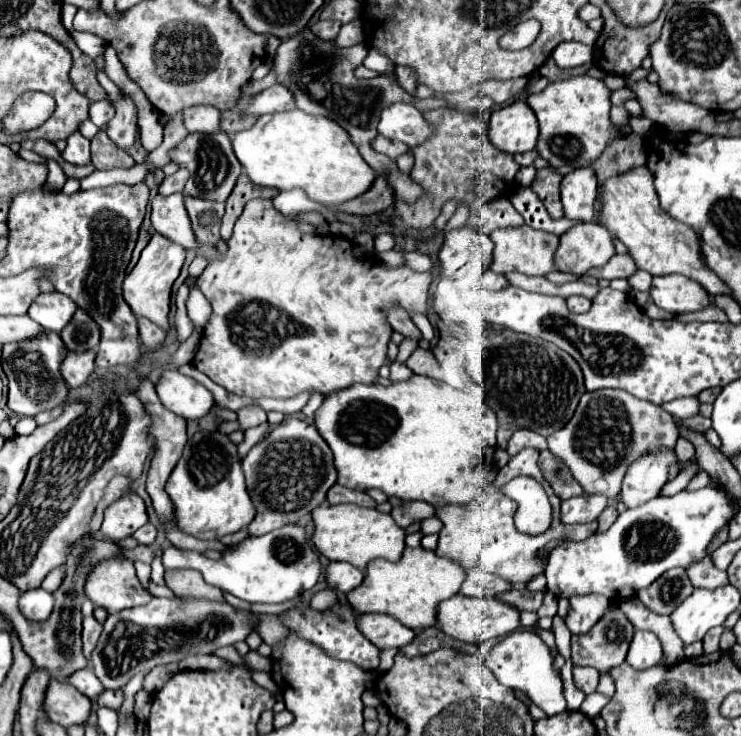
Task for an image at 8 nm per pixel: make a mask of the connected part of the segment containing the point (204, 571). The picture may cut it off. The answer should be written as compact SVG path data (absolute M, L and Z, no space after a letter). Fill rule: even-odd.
M297 523L285 525L261 537L247 537L239 545L223 551L221 559L217 561L207 559L197 551L183 551L177 547L165 549L161 561L165 571L197 569L207 583L247 603L285 603L315 587L319 577L323 575L319 553L315 551L307 529Z

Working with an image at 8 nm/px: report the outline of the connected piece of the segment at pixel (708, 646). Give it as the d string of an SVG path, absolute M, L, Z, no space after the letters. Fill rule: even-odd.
M721 625L721 627L711 629L711 631L707 633L707 637L703 637L703 649L705 649L705 653L713 653L713 651L719 649L719 637L721 637L723 631L725 631L725 627Z

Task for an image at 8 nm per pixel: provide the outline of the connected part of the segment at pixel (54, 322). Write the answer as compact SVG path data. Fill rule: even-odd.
M41 293L29 307L29 317L47 331L59 333L75 315L77 305L63 293Z

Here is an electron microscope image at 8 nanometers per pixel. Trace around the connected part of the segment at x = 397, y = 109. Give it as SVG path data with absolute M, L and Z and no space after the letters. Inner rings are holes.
M399 101L383 109L377 131L387 139L397 139L407 143L409 147L415 147L415 145L421 145L431 135L433 129L423 119L417 107L413 107L411 103Z

